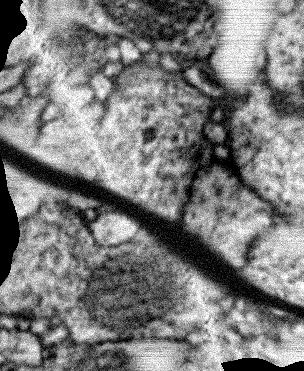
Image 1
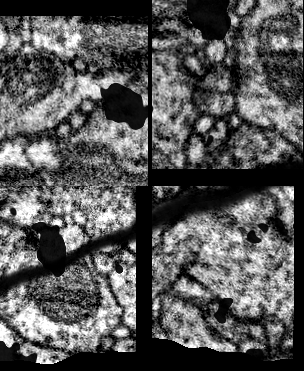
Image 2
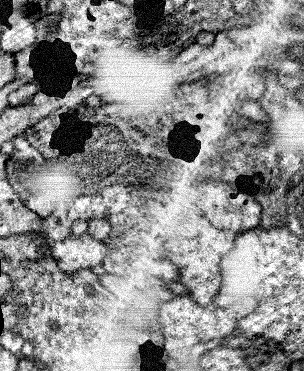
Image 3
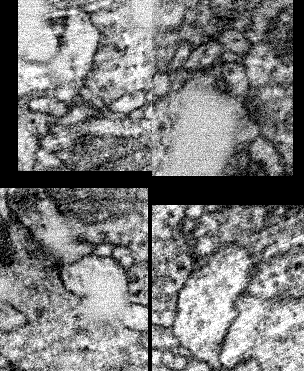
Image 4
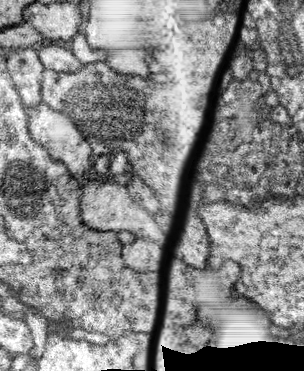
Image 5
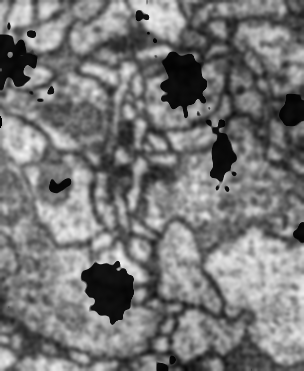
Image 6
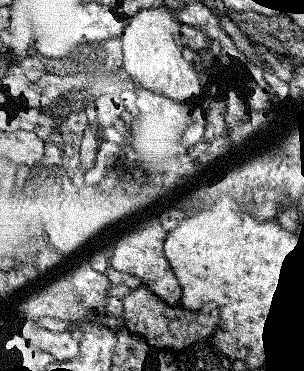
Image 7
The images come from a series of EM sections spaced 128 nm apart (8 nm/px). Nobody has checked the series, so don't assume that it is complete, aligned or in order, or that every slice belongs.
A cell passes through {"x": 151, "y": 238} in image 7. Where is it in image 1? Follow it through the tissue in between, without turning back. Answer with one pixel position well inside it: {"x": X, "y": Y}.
{"x": 218, "y": 225}

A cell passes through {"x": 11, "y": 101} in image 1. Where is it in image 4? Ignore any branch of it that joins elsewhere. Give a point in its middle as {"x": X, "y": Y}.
{"x": 67, "y": 69}

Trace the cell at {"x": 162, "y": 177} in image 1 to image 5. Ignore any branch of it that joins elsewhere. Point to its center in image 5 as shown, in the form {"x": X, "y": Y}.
{"x": 148, "y": 123}

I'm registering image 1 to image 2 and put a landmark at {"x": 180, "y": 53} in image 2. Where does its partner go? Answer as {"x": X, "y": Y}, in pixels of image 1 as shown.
{"x": 198, "y": 55}

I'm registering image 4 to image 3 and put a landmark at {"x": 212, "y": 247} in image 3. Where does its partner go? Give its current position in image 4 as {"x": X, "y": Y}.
{"x": 213, "y": 313}

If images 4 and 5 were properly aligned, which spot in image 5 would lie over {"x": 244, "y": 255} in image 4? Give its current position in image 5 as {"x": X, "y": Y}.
{"x": 218, "y": 165}

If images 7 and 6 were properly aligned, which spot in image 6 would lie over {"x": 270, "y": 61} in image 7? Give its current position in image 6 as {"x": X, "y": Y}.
{"x": 276, "y": 21}

